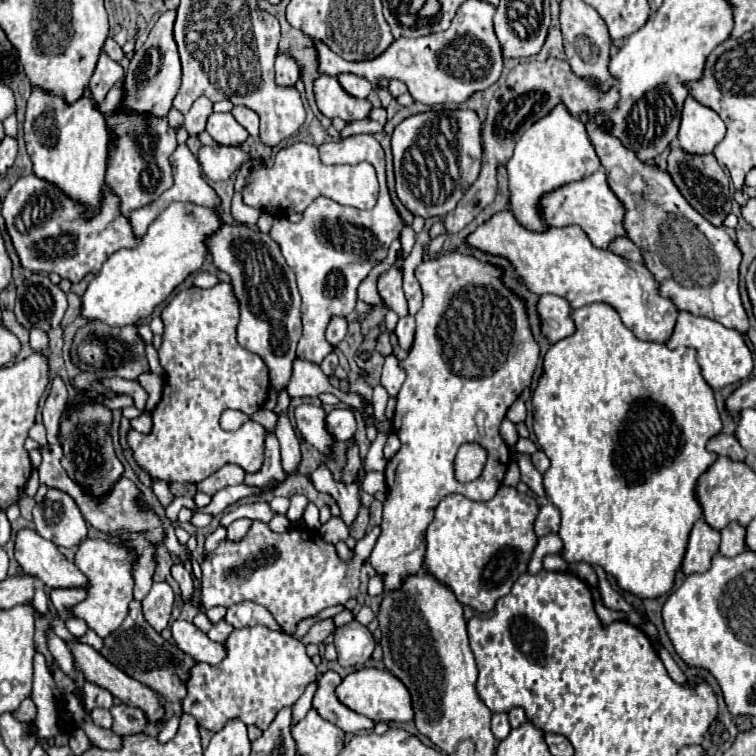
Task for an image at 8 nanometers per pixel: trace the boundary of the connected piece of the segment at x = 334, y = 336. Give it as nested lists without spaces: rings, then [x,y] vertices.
[[[331,318],[329,326],[327,326],[327,342],[331,346],[335,346],[337,342],[341,342],[347,334],[347,320],[345,318]]]

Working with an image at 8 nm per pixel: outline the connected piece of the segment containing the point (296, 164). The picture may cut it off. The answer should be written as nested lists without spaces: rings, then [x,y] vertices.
[[[297,142],[279,150],[271,168],[261,162],[249,168],[243,202],[275,218],[287,218],[291,212],[303,212],[321,194],[339,204],[369,210],[377,202],[377,192],[379,184],[371,164],[361,162],[357,166],[327,166],[321,162],[319,150],[315,146]]]

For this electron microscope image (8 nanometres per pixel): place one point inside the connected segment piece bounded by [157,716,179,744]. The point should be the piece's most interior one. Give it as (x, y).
(170, 730)

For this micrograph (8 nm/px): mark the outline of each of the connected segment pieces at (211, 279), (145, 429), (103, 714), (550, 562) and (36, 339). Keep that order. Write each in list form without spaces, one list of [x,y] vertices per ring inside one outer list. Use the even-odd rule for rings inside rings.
[[[201,272],[201,274],[197,274],[195,280],[193,280],[193,286],[195,286],[195,288],[203,288],[203,290],[207,290],[207,288],[211,288],[211,286],[215,286],[215,284],[217,284],[217,278],[215,278],[213,274],[209,274],[209,272]]]
[[[147,412],[147,414],[141,414],[139,418],[131,420],[131,426],[133,426],[137,432],[141,432],[141,434],[149,434],[149,432],[151,432],[151,428],[153,428],[153,420],[151,420],[151,414]]]
[[[107,708],[93,710],[93,712],[91,712],[91,718],[93,718],[93,722],[95,722],[99,728],[111,728],[111,724],[113,724],[111,712],[109,712]]]
[[[545,556],[543,568],[545,570],[555,570],[555,572],[567,572],[569,570],[569,564],[563,562],[561,556]]]
[[[31,330],[31,348],[35,352],[45,352],[49,348],[49,338],[43,330]]]

